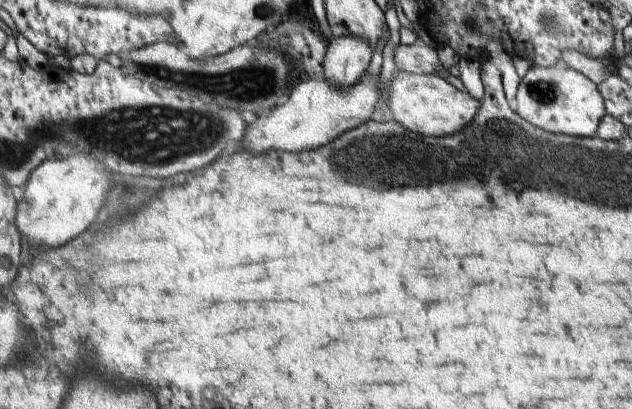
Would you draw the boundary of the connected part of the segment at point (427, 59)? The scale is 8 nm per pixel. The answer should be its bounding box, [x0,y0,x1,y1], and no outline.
[394,43,441,74]

